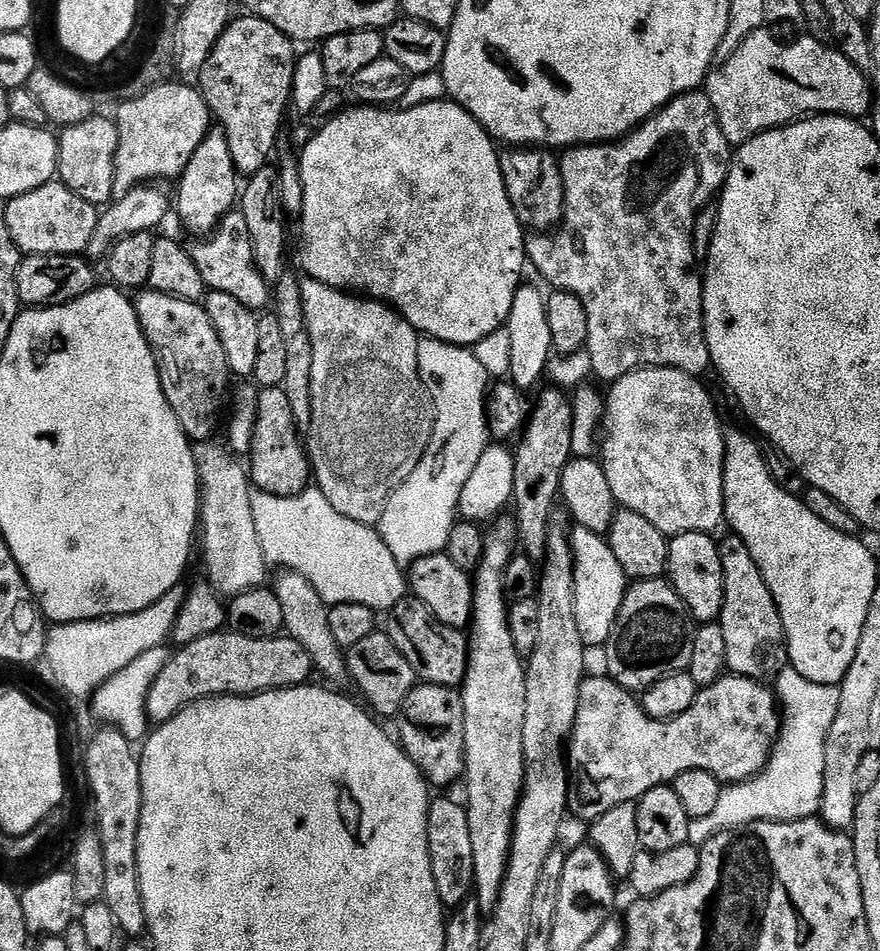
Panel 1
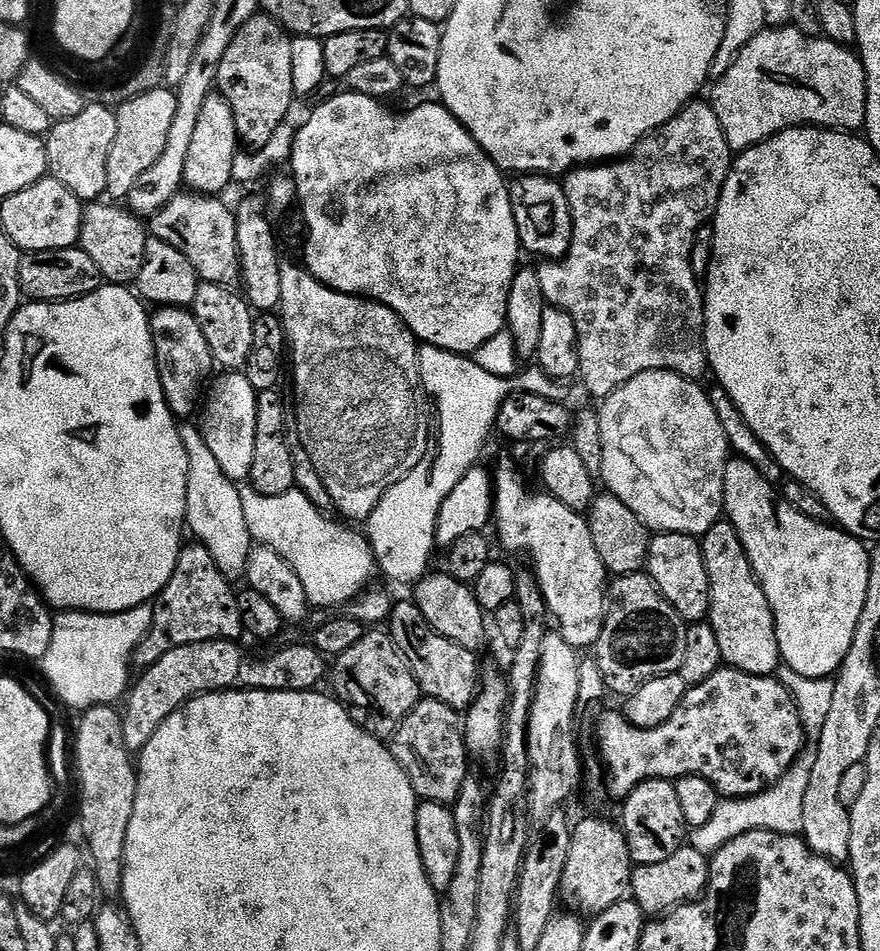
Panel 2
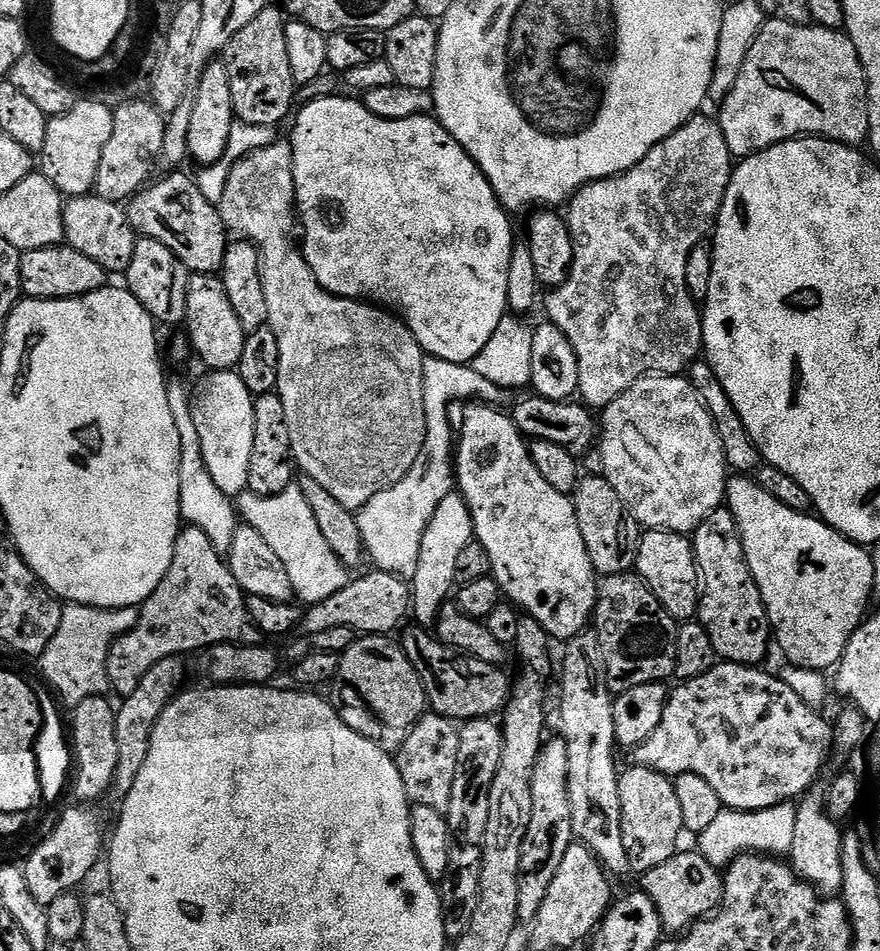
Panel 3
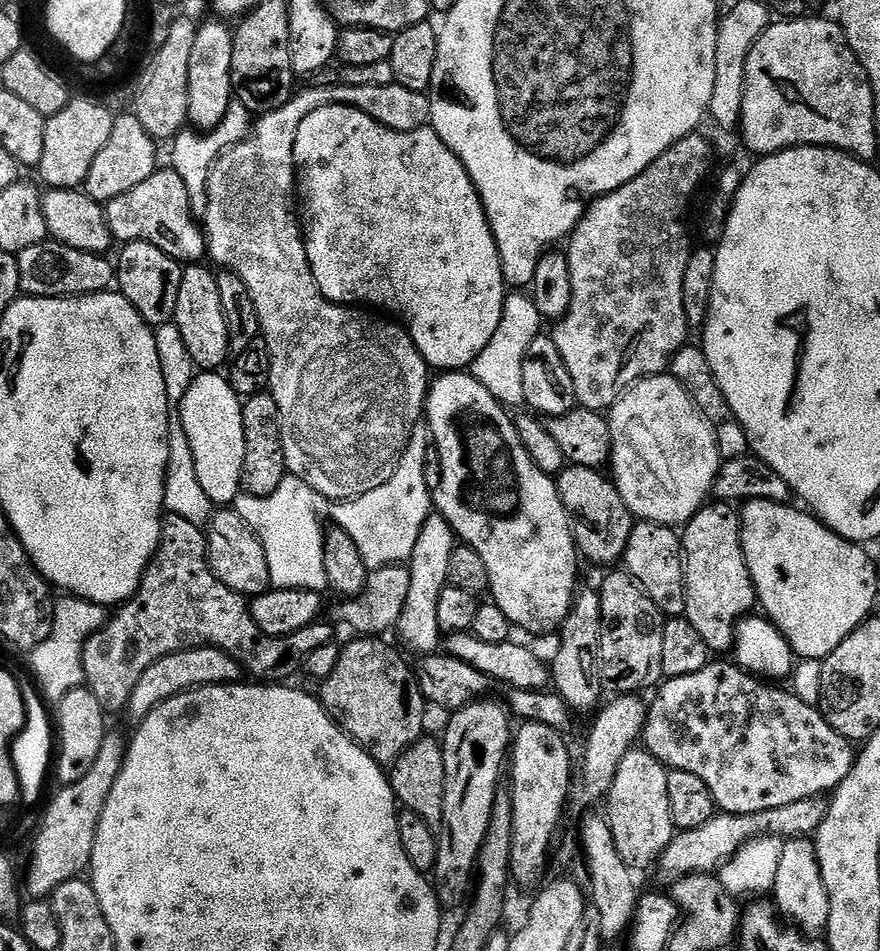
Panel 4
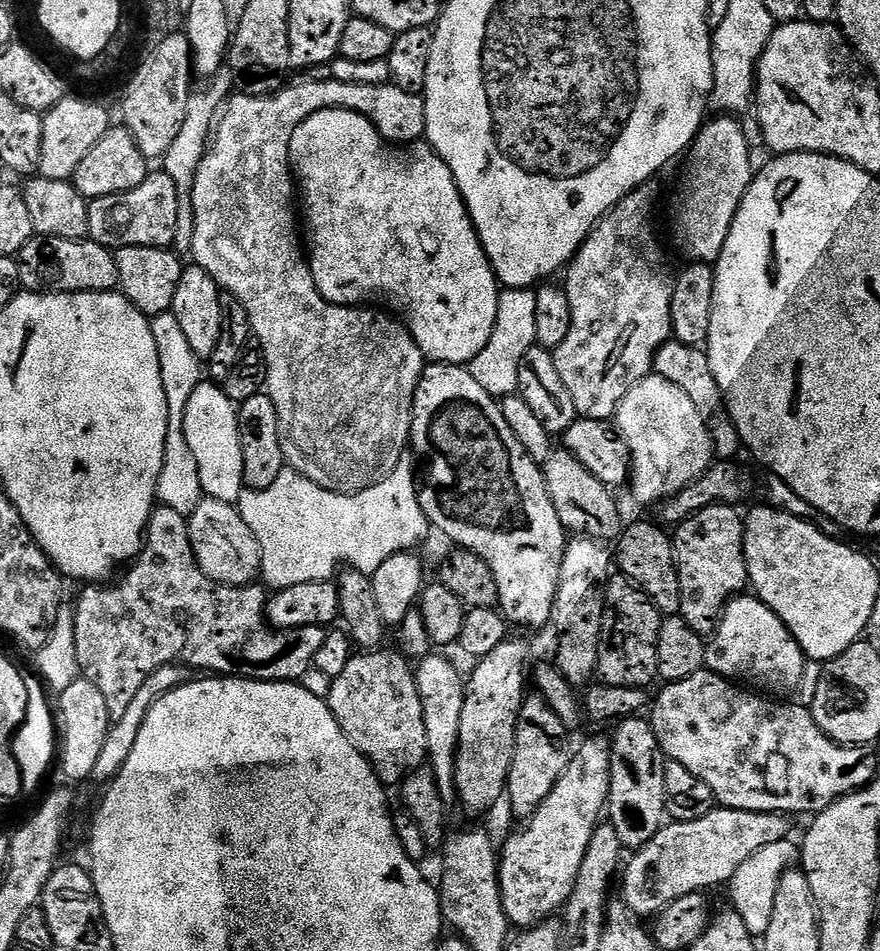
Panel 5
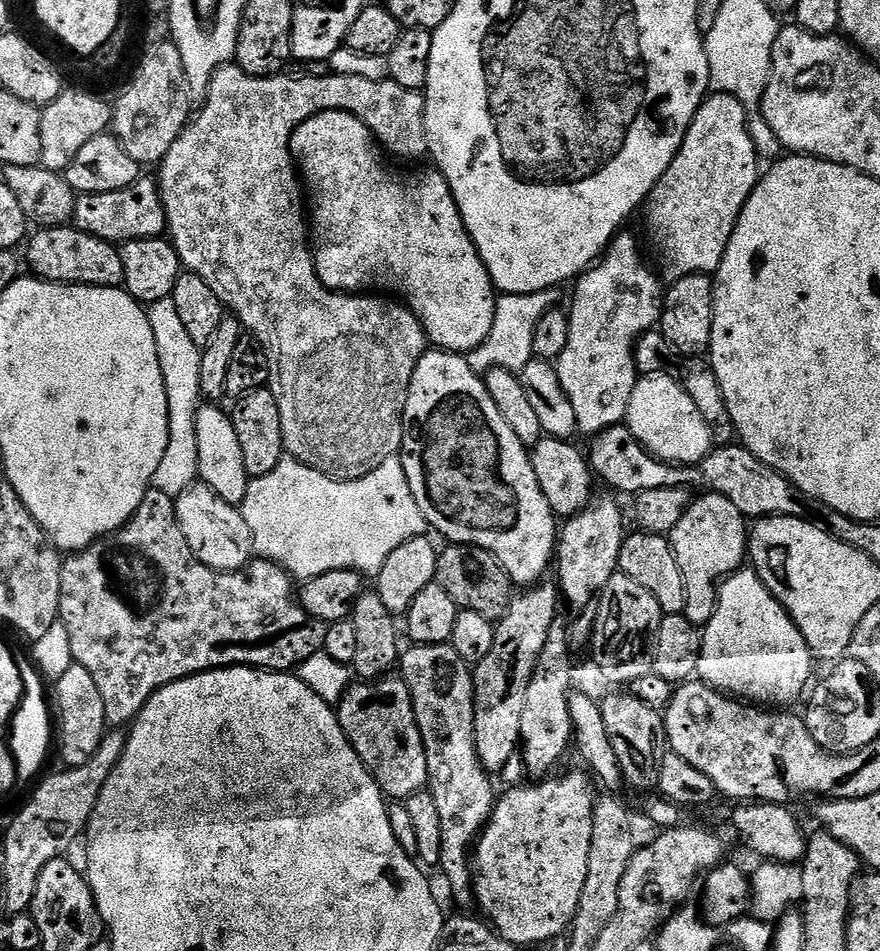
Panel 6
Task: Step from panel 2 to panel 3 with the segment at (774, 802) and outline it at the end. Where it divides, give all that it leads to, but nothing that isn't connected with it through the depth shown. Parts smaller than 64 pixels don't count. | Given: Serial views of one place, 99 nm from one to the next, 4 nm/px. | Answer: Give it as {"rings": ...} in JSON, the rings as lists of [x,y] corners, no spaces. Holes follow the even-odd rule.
{"rings":[[[789,802],[757,812],[721,810],[707,830],[698,833],[698,851],[718,869],[725,869],[737,856],[745,854],[788,854],[794,842],[797,805]]]}

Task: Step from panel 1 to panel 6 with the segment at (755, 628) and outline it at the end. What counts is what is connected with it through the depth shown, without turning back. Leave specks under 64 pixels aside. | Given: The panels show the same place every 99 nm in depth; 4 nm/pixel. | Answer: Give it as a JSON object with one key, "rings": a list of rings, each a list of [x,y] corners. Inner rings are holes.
{"rings":[[[700,494],[691,501],[681,521],[674,526],[670,539],[678,570],[682,570],[682,582],[686,582],[686,606],[682,614],[698,626],[708,624],[718,606],[720,585],[745,567],[749,555],[749,521],[740,513],[738,506],[730,502],[730,498]]]}

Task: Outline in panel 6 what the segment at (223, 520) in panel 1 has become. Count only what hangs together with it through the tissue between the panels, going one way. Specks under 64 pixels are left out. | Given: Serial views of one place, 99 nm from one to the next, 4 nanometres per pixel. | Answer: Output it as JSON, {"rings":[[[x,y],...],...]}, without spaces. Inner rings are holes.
{"rings":[[[172,299],[162,302],[154,302],[148,309],[148,321],[150,330],[154,330],[154,346],[158,346],[158,362],[162,366],[162,382],[166,382],[166,402],[170,414],[170,434],[166,442],[166,454],[162,454],[162,462],[152,479],[152,487],[162,490],[162,494],[170,494],[172,497],[181,496],[186,490],[190,490],[193,484],[200,480],[198,470],[198,430],[196,419],[198,410],[202,406],[200,394],[200,375],[202,374],[202,349],[190,339],[186,326],[182,323],[182,317],[178,315],[178,306],[174,306]]]}

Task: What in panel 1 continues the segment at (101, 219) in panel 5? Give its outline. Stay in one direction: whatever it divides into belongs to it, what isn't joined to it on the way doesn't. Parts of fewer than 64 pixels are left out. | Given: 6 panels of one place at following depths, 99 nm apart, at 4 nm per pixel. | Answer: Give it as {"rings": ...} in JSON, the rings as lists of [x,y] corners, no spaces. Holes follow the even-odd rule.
{"rings":[[[239,210],[226,214],[220,227],[215,232],[196,238],[187,245],[190,258],[194,258],[194,266],[202,273],[205,289],[230,294],[237,302],[242,302],[252,312],[259,313],[260,308],[269,307],[270,281],[258,270],[254,262],[254,250],[250,239],[250,229],[246,226],[246,218]]]}

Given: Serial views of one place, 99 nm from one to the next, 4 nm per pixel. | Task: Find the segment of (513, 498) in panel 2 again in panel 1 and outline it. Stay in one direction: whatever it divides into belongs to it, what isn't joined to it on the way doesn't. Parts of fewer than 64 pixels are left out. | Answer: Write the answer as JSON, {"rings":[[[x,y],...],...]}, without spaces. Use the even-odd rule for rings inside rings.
{"rings":[[[576,526],[570,532],[572,542],[572,590],[574,594],[574,614],[578,624],[578,634],[589,649],[599,649],[608,643],[610,630],[618,610],[624,601],[624,591],[630,583],[628,576],[618,566],[607,539],[599,532],[591,532]]]}

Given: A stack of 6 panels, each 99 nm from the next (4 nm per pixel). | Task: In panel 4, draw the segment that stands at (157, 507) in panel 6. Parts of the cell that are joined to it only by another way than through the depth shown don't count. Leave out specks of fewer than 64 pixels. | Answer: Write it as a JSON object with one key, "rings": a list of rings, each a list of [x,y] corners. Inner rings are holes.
{"rings":[[[165,515],[160,529],[160,545],[154,558],[148,564],[146,574],[142,578],[140,588],[131,600],[115,609],[114,615],[106,625],[94,633],[85,643],[84,679],[86,687],[98,698],[105,713],[123,713],[128,706],[128,699],[138,686],[138,678],[158,658],[166,654],[181,652],[187,648],[221,648],[228,652],[240,664],[249,677],[260,682],[284,682],[287,676],[295,677],[307,665],[310,654],[314,650],[333,643],[332,628],[325,622],[317,622],[298,630],[298,634],[289,636],[267,636],[258,630],[252,617],[249,601],[240,593],[230,590],[212,573],[208,564],[208,545],[203,527],[194,522],[186,522],[186,518]]]}

